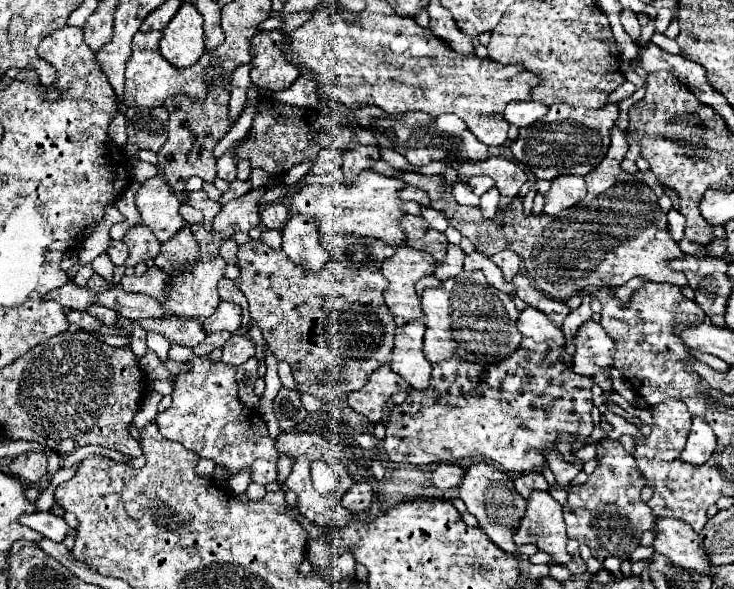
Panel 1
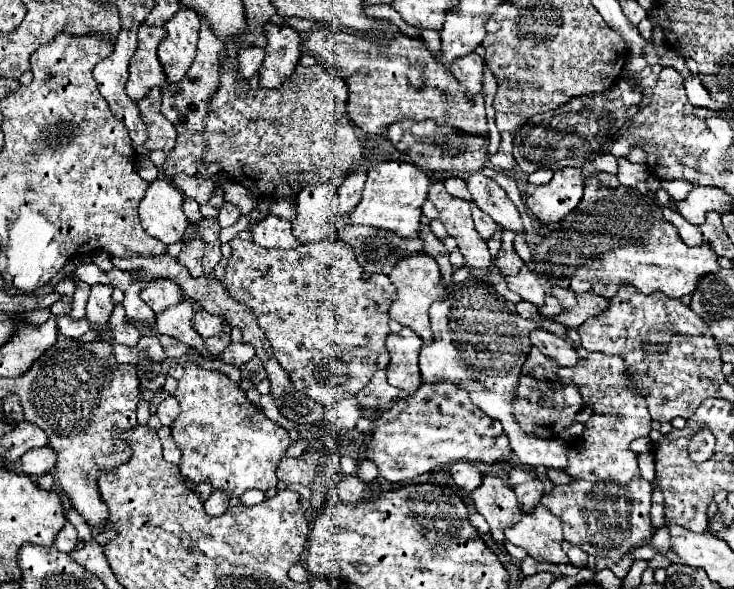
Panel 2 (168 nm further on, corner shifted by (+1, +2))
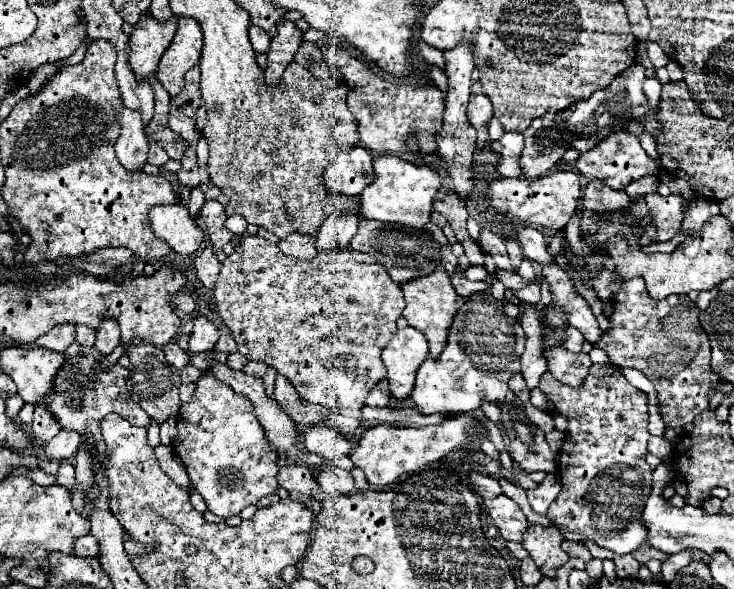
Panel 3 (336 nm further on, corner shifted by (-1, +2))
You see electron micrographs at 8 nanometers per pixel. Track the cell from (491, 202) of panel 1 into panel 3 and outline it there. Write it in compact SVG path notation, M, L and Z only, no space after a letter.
M482 227L478 243L480 243L480 247L486 251L486 255L490 255L490 257L494 259L496 267L514 271L514 267L510 265L510 259L508 259L506 247L504 247L504 237L502 237L502 235L494 233L490 227Z

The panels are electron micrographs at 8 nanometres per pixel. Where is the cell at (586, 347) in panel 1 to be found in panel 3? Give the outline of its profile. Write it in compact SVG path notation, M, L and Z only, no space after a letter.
M592 365L582 387L566 387L546 371L538 387L570 419L558 457L562 491L546 517L618 555L632 553L648 537L640 519L626 519L640 517L652 489L652 471L644 461L650 439L648 395L630 385L614 365Z

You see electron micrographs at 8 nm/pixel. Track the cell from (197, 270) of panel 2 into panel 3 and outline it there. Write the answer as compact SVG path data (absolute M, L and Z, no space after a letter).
M210 245L202 247L196 253L194 267L196 267L196 275L198 275L200 283L206 289L212 289L216 285L216 277L218 277L218 271L220 271L220 261L216 259L216 255L214 255L214 251L212 251Z

